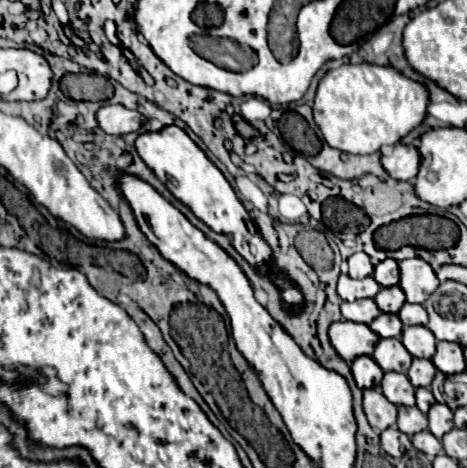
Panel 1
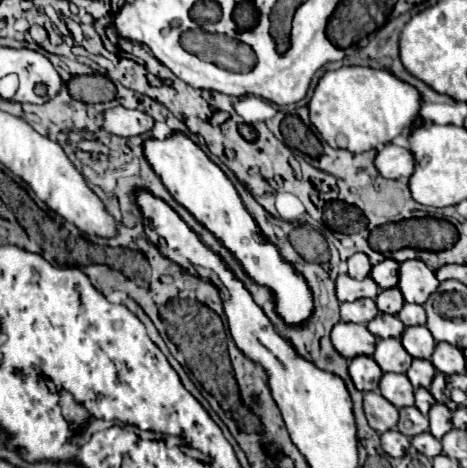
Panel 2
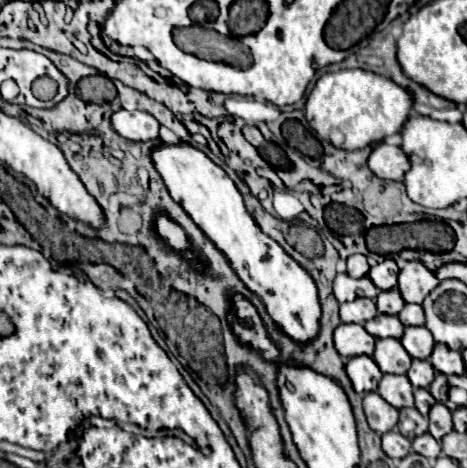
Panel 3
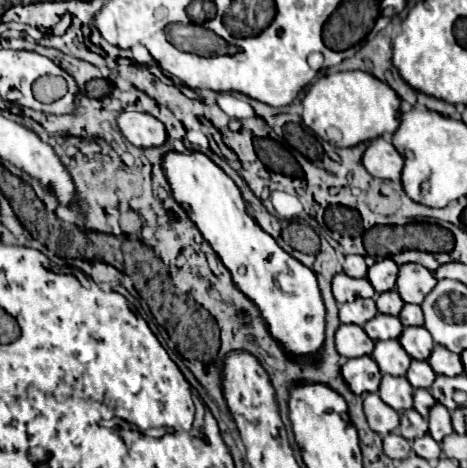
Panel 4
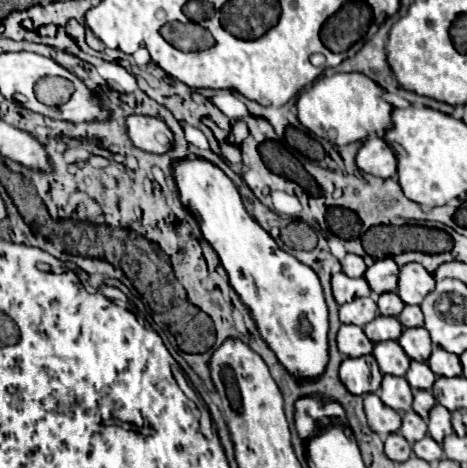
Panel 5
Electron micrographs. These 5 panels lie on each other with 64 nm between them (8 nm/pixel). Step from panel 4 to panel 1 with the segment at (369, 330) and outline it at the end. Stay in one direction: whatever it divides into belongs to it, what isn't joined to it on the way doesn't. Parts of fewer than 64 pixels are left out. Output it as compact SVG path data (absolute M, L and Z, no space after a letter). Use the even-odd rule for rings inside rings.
M380 314L372 324L370 330L376 332L380 338L400 338L402 322L396 314Z

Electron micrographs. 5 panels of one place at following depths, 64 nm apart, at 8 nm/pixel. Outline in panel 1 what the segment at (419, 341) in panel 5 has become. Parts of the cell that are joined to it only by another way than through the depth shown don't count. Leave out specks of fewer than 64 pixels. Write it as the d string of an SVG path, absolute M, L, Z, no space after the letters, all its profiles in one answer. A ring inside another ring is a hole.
M406 326L400 340L414 358L432 358L436 352L436 338L426 326Z

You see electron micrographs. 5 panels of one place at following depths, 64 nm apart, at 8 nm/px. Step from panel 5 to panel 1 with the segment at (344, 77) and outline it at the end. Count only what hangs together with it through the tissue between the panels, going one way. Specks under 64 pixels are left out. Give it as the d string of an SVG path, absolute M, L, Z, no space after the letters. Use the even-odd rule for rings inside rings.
M342 64L336 70L328 70L318 84L314 96L314 122L320 128L323 140L338 150L350 154L372 154L378 152L382 146L392 146L400 138L404 138L410 130L414 130L426 116L428 106L428 90L422 84L400 76L394 68L388 66L372 66L372 64Z

